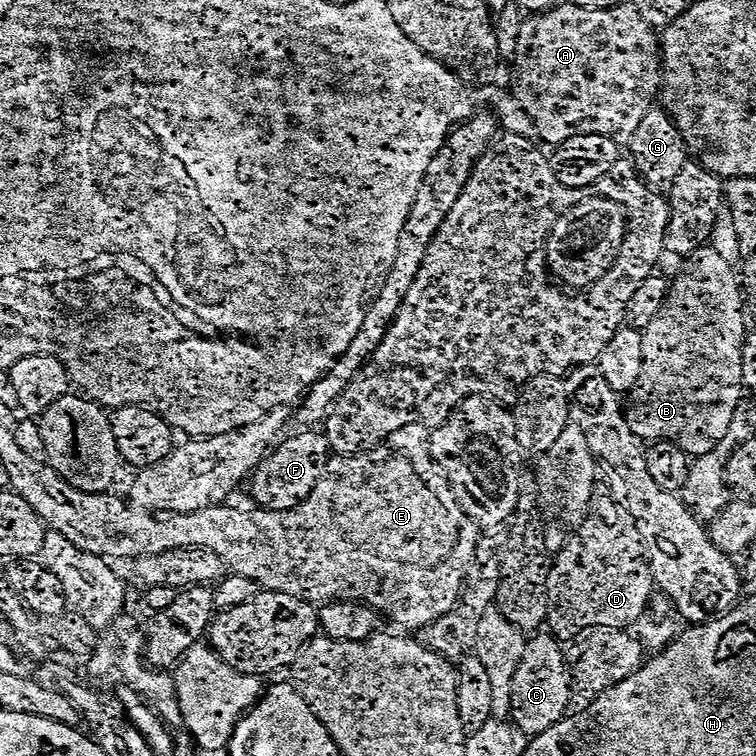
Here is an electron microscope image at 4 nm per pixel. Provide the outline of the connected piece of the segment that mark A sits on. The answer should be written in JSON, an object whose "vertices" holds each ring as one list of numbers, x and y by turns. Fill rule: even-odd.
{"vertices":[[574,2,568,4,561,3,548,12,543,12,541,16,527,17,520,28,520,37,516,40,516,89,515,95,520,101,520,105,526,110,526,114,534,122,537,137,545,140,549,146,565,144,570,138,579,136,605,136,610,138,615,144,621,146,631,145,634,134,638,131,638,126,642,123,642,118,657,103,662,92,662,81,664,79,664,66,662,63,662,40,657,29,653,28,642,14,630,2,622,2,613,8,583,8]]}

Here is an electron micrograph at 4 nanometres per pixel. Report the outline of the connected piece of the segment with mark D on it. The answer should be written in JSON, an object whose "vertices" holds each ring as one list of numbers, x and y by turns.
{"vertices":[[586,516,579,521,576,533,569,535,565,539,563,548,555,553,554,559,551,561,548,570,548,618,546,621,547,627,550,629,551,635,555,636,561,642,572,642,577,638,585,635,589,630,625,630,630,627,632,623,637,622,638,618,649,611,654,595,654,585,652,582,652,571,648,565,648,558,644,551,644,543,642,538,636,540,636,533,638,533,638,526,632,528,632,532,604,532,604,524,596,524,596,517,591,516,592,520]]}

